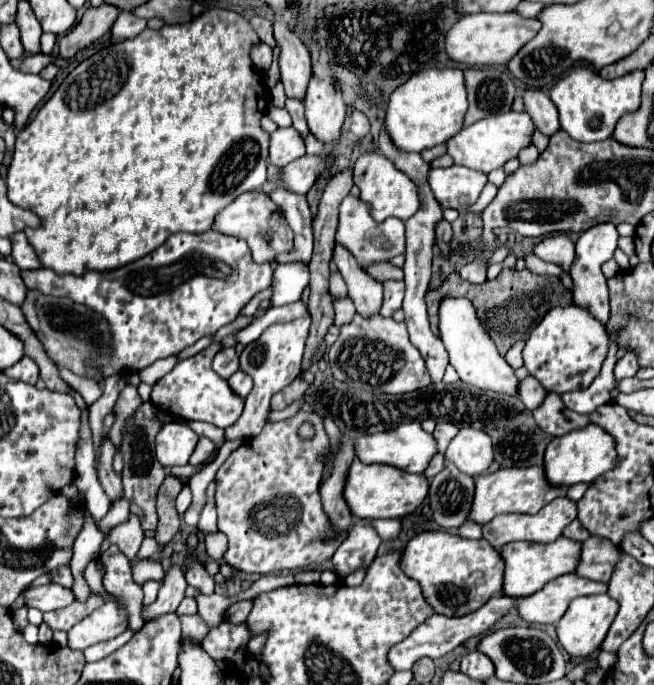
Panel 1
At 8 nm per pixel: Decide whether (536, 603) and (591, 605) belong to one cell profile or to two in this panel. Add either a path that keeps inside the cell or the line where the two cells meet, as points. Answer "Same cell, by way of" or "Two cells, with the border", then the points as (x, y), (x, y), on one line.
Two cells, with the border (554, 627), (575, 598), (607, 593)

